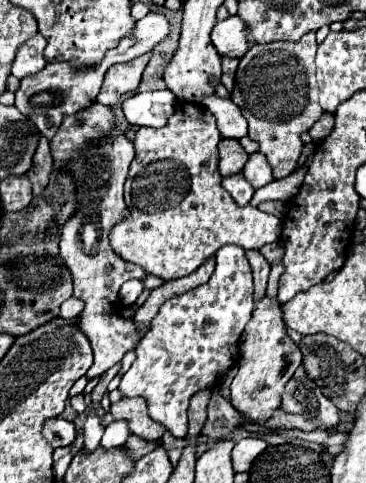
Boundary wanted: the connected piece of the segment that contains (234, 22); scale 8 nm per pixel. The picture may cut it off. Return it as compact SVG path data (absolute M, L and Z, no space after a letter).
M230 16L218 22L212 30L212 44L220 56L242 58L252 46L248 42L248 24L240 16Z

